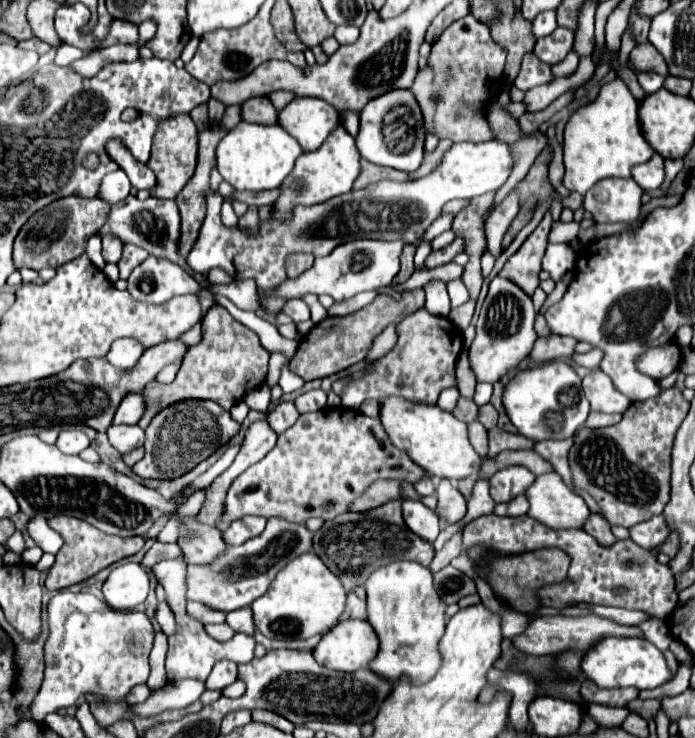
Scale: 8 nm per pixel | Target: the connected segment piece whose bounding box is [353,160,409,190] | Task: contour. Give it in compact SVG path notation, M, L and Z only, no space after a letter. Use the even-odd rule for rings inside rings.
M361 160L361 174L359 178L355 180L355 190L363 190L365 186L373 184L373 182L379 182L379 180L393 180L393 182L405 182L407 180L407 172L401 172L401 170L393 170L393 168L387 168L387 166L377 166L377 164L371 164L367 160Z

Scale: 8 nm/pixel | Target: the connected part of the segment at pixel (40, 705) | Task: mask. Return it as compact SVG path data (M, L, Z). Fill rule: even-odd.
M57 592L49 604L49 636L45 640L45 678L39 694L31 704L33 720L43 722L45 714L57 712L61 708L75 706L85 698L85 694L101 696L103 702L121 702L129 694L129 690L137 684L145 684L151 672L149 652L153 646L153 626L143 612L137 610L115 610L107 602L99 600L89 592Z

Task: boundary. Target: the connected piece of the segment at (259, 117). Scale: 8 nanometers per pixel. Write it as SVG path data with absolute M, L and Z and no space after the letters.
M261 96L261 98L253 98L247 100L243 106L243 120L247 122L259 122L259 124L277 124L279 120L279 112L275 110L275 106L271 104L269 98Z

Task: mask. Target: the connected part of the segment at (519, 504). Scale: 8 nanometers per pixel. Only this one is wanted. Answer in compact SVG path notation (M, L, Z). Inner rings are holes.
M517 496L513 498L513 502L507 502L507 504L497 504L495 506L495 514L497 516L523 516L527 514L527 498L525 496Z

